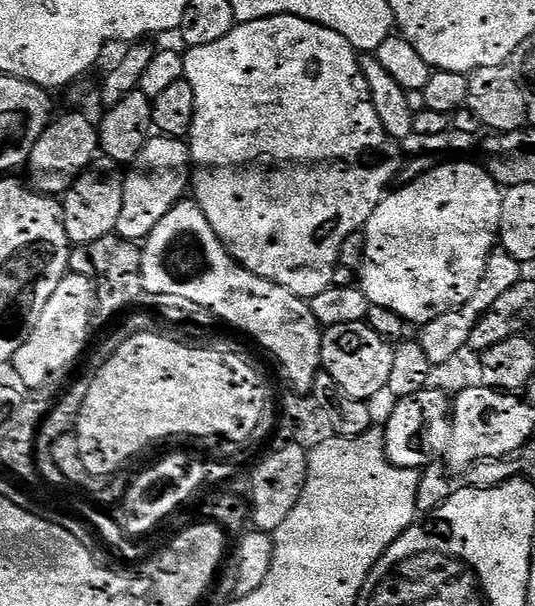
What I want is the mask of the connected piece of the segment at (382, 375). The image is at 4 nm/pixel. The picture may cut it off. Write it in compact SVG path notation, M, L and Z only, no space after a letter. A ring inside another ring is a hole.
M347 322L347 326L331 326L324 329L321 338L321 368L356 400L372 401L372 396L384 393L391 378L391 358L394 345L379 338L365 322Z

